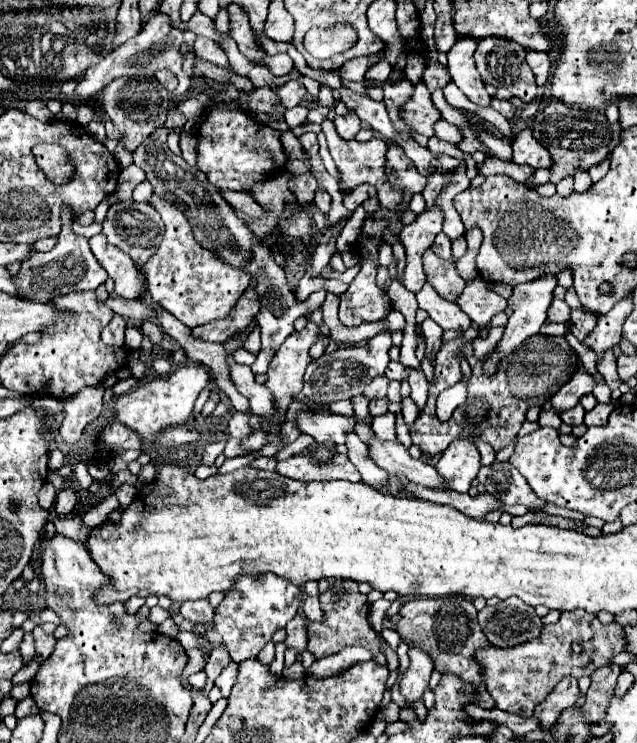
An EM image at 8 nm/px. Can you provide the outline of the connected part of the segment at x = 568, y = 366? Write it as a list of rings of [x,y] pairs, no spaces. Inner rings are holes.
[[[537,334],[537,336],[525,340],[519,348],[515,348],[513,354],[505,356],[499,362],[497,372],[493,376],[487,376],[483,372],[483,362],[485,362],[485,358],[477,360],[473,356],[471,342],[465,342],[463,338],[441,344],[441,348],[433,360],[435,378],[429,386],[429,400],[423,406],[423,410],[419,412],[417,420],[413,422],[413,430],[411,430],[413,444],[423,454],[437,456],[437,454],[445,452],[453,440],[467,438],[473,442],[475,436],[479,436],[495,452],[499,452],[501,448],[505,448],[511,442],[511,438],[517,436],[521,422],[525,422],[525,412],[531,406],[543,406],[543,402],[547,398],[551,398],[553,392],[557,392],[557,388],[561,388],[569,380],[569,374],[575,372],[575,368],[577,368],[575,352],[565,342],[555,342],[555,338],[543,336],[543,334]],[[457,352],[467,356],[467,360],[473,368],[471,378],[469,378],[467,402],[455,410],[451,420],[441,422],[435,416],[435,400],[443,392],[443,388],[449,388],[463,378],[463,374],[459,370],[459,362],[455,362]]]

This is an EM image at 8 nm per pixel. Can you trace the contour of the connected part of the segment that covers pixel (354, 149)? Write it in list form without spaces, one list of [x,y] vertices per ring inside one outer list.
[[[325,120],[321,124],[329,152],[335,160],[335,166],[339,170],[339,190],[351,192],[361,184],[373,182],[375,186],[381,182],[387,182],[385,174],[385,154],[387,144],[381,138],[371,138],[369,142],[357,142],[357,140],[341,140],[337,136],[337,130],[333,122]]]

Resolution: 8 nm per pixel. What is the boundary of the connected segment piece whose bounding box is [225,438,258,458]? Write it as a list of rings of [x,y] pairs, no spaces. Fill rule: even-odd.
[[[231,438],[231,440],[227,442],[227,446],[225,446],[225,456],[227,456],[227,458],[241,457],[257,452],[258,451],[248,451],[244,449],[241,447],[241,442],[235,440],[235,438]]]

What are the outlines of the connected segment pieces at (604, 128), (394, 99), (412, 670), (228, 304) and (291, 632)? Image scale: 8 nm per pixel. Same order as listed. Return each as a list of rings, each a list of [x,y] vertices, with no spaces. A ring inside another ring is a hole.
[[[551,102],[545,110],[539,112],[539,120],[533,120],[533,136],[541,144],[551,144],[549,152],[555,160],[551,168],[553,184],[559,184],[567,176],[573,176],[577,168],[589,170],[591,166],[609,158],[615,146],[621,142],[621,132],[621,124],[609,124],[603,110],[583,110],[561,102]],[[577,110],[581,110],[581,120],[577,120]]]
[[[405,78],[397,84],[383,84],[383,92],[385,92],[385,106],[389,110],[389,118],[393,122],[393,126],[399,130],[399,132],[407,132],[407,134],[413,134],[409,132],[409,128],[405,128],[405,124],[401,124],[401,118],[397,116],[397,108],[401,108],[401,104],[405,100],[409,100],[409,96],[413,94],[413,84]]]
[[[409,648],[409,668],[401,676],[401,694],[409,700],[409,706],[419,700],[429,686],[429,676],[433,672],[433,660],[421,648]]]
[[[153,194],[147,202],[161,214],[165,222],[165,234],[159,250],[141,268],[145,270],[143,276],[153,300],[157,300],[167,312],[171,312],[189,328],[225,318],[229,314],[229,308],[233,308],[233,300],[237,300],[237,296],[241,296],[241,292],[245,292],[245,288],[249,286],[249,272],[233,268],[213,250],[197,244],[185,214],[173,202],[159,198],[157,194]]]
[[[295,616],[289,624],[287,624],[287,648],[297,648],[299,652],[303,652],[307,648],[307,620],[303,616]]]

